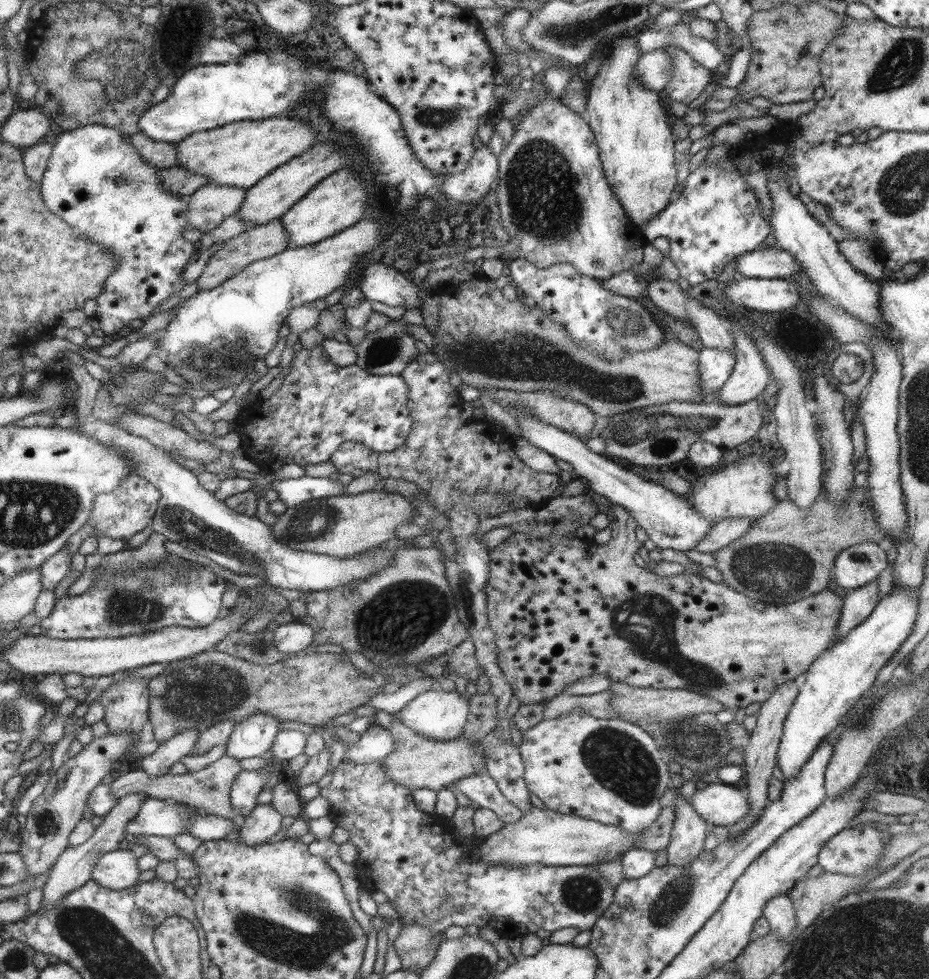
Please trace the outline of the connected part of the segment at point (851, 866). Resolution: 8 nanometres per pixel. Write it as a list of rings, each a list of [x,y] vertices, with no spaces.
[[[870,822],[845,828],[841,833],[829,838],[828,843],[820,850],[816,864],[821,866],[824,872],[858,878],[878,862],[882,845],[889,838],[891,835],[887,832],[886,827]]]

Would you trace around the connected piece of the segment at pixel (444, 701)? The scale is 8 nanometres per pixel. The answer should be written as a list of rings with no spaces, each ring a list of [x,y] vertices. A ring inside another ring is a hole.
[[[434,687],[411,699],[405,707],[399,712],[399,720],[409,730],[416,731],[417,734],[425,736],[425,738],[433,738],[433,740],[453,740],[463,732],[465,716],[468,716],[467,710],[468,696],[457,694],[456,690],[451,692],[442,691],[440,688]]]

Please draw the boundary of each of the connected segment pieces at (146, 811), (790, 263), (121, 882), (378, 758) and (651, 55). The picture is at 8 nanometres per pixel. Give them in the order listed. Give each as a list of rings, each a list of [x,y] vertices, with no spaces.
[[[145,798],[140,810],[127,826],[127,833],[137,836],[167,837],[185,834],[188,818],[201,813],[191,806],[171,800]]]
[[[776,246],[743,253],[735,259],[735,272],[743,278],[784,279],[799,271],[803,271],[799,262]]]
[[[115,850],[105,854],[94,865],[92,880],[112,890],[132,888],[140,874],[138,859],[130,850]]]
[[[375,722],[362,733],[357,742],[344,751],[343,761],[351,764],[381,762],[393,751],[393,738],[389,730]]]
[[[657,48],[657,50],[641,53],[637,64],[633,65],[633,76],[647,90],[659,92],[669,81],[671,68],[671,59],[664,48]]]

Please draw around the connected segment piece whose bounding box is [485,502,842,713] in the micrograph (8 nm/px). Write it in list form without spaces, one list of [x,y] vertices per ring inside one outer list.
[[[611,503],[610,506],[607,506],[608,510],[605,513],[608,526],[611,529],[610,539],[606,544],[598,545],[594,544],[592,540],[587,542],[587,554],[585,554],[585,542],[583,540],[579,540],[579,538],[575,538],[575,536],[571,536],[571,533],[567,533],[565,535],[557,535],[555,533],[549,533],[549,535],[543,535],[543,537],[529,537],[527,533],[511,533],[504,541],[500,544],[497,544],[491,551],[488,552],[488,584],[485,585],[485,594],[487,595],[487,604],[488,604],[488,626],[491,628],[491,631],[496,636],[496,647],[497,647],[497,664],[503,674],[503,676],[508,681],[508,685],[511,687],[512,692],[517,698],[518,702],[521,705],[527,704],[536,704],[541,703],[551,697],[558,695],[563,692],[565,686],[570,685],[571,683],[579,680],[583,677],[591,676],[591,674],[601,674],[601,676],[607,676],[611,683],[625,683],[629,686],[637,687],[637,688],[653,688],[655,690],[661,689],[675,689],[681,688],[681,690],[693,690],[697,692],[697,694],[701,694],[701,696],[707,696],[707,698],[711,698],[711,700],[715,700],[715,702],[719,702],[721,706],[723,706],[723,710],[730,710],[731,712],[736,713],[737,710],[741,710],[741,708],[746,708],[749,704],[753,704],[753,702],[765,702],[773,692],[775,692],[776,687],[783,684],[783,682],[787,682],[787,680],[796,680],[801,673],[807,672],[809,666],[812,665],[812,662],[816,660],[817,657],[820,656],[822,652],[824,652],[829,645],[829,641],[835,637],[835,631],[837,631],[836,626],[838,625],[838,620],[841,617],[841,609],[842,609],[842,599],[837,597],[831,588],[826,588],[821,592],[817,592],[817,594],[813,594],[805,599],[798,600],[797,602],[792,602],[790,604],[767,604],[762,602],[757,602],[749,598],[747,595],[741,594],[740,591],[733,590],[732,587],[728,587],[724,583],[715,583],[705,577],[697,577],[697,575],[693,575],[693,573],[681,573],[680,575],[671,575],[665,578],[655,574],[646,572],[644,569],[635,566],[633,564],[633,554],[635,554],[635,550],[639,547],[639,542],[635,538],[635,526],[637,526],[636,520],[631,518],[631,514],[627,510],[623,510],[621,506],[617,506],[617,504]]]

